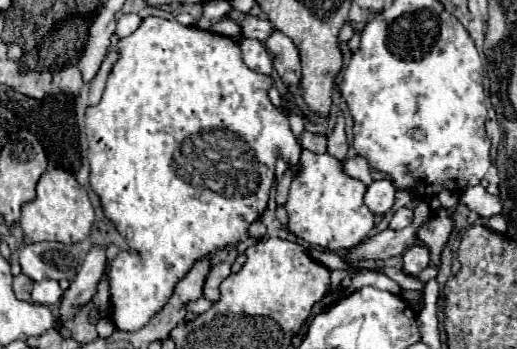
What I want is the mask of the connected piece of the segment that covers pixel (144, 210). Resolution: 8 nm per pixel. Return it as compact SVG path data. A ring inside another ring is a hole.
M148 16L142 20L142 24L138 26L138 30L134 34L118 40L118 54L120 56L108 74L102 100L96 106L86 108L86 138L90 144L90 152L88 152L90 170L92 170L90 184L92 184L94 192L100 196L106 218L114 222L116 230L126 238L128 246L134 250L134 252L118 252L118 256L112 260L110 270L108 270L110 300L114 306L114 312L112 312L114 324L120 330L134 332L134 330L142 328L166 304L166 298L170 298L178 280L182 280L188 274L188 270L194 266L196 260L200 260L208 254L214 254L216 250L222 250L226 246L234 246L242 240L248 240L248 226L252 222L256 222L262 216L262 212L266 210L268 194L274 184L276 160L284 158L284 162L288 162L290 166L298 166L302 144L292 134L288 116L284 112L280 112L268 98L268 88L272 86L272 78L250 70L242 60L238 42L234 42L226 36L220 36L220 34L214 34L208 30L200 30L196 26L186 28L186 26L178 24L176 20Z

